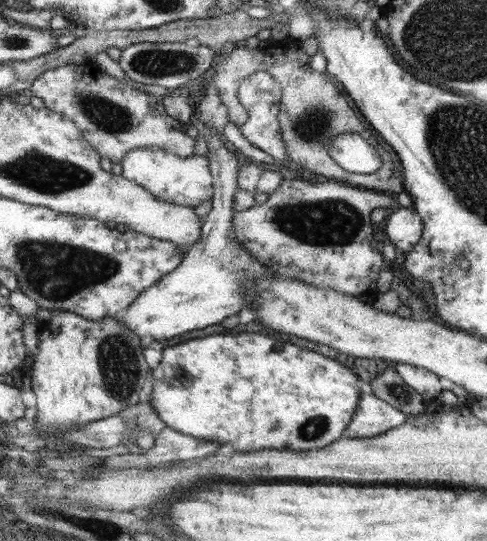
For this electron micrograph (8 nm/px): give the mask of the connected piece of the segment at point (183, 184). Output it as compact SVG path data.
M139 148L129 152L121 164L123 177L143 185L165 203L197 207L213 198L214 173L206 156L183 158L161 148Z

